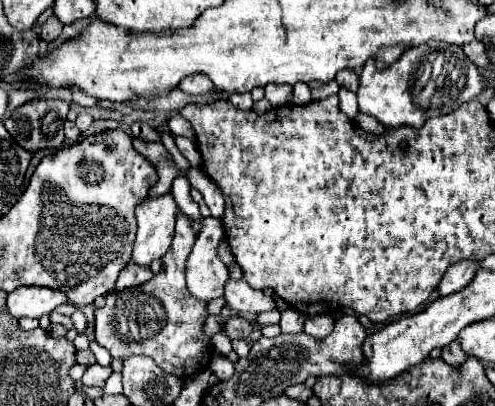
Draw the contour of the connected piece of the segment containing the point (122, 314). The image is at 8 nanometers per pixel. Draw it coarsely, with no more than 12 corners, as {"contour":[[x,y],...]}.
{"contour":[[178,210],[160,274],[108,294],[96,342],[180,378],[208,366],[206,302],[184,280],[198,232]]}

